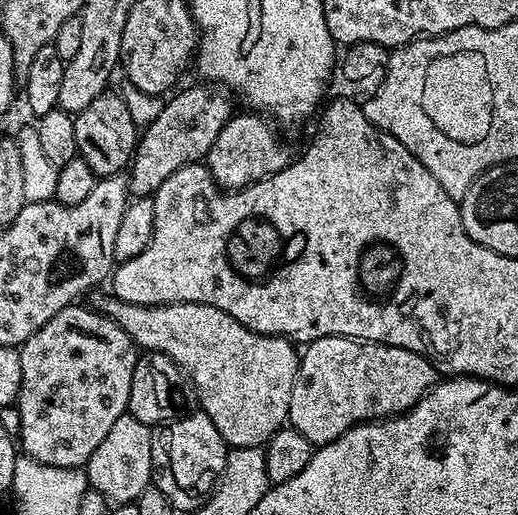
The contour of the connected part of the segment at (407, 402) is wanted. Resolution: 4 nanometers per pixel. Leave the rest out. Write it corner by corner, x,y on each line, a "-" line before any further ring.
324,336
315,342
305,343
298,360
298,375
292,384
289,400
289,425
301,432
315,447
327,446
352,427
385,420
396,414
404,414
420,399
434,389
440,375
424,356
408,348
385,346
383,342
363,342
345,336

